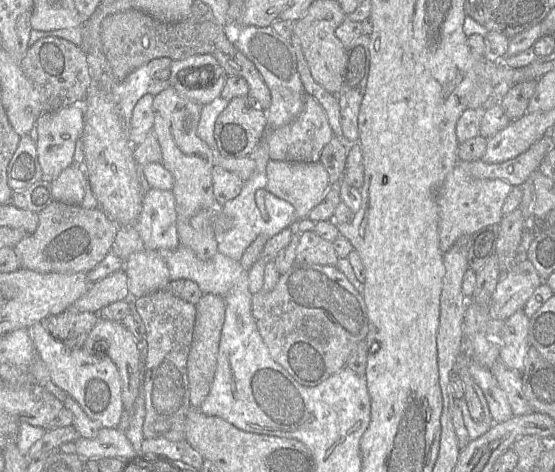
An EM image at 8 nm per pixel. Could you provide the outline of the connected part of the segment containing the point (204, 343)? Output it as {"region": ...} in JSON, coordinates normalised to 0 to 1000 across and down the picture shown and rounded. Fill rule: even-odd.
{"region":[[[369,623],[353,646],[348,720],[337,763],[337,794],[342,824],[342,856],[359,864],[378,831],[391,778],[393,735],[405,680],[405,638],[398,627]]]}

